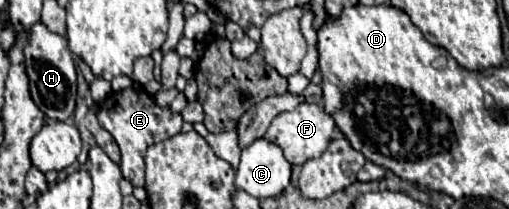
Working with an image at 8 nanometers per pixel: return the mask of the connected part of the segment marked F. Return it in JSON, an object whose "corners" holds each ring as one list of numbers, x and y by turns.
{"corners":[[301,103,295,111,287,111,275,117,271,127,265,133,265,139,277,143,283,149,283,155,291,165,303,165,305,161,323,155,323,151,331,143,333,129,335,129,335,121,331,119,331,115,323,111,321,105]]}

